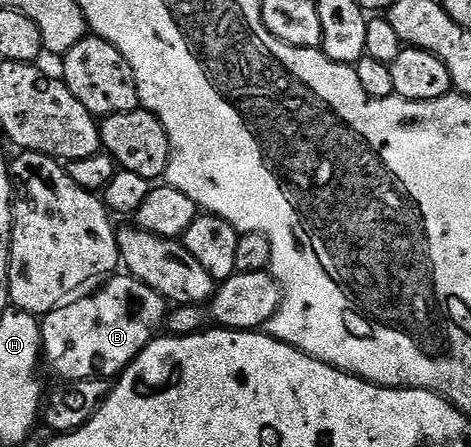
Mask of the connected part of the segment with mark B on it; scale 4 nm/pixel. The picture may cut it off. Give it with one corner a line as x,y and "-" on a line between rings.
113,275
102,285
105,286
98,293
93,293
90,297
78,296
76,299
66,300
40,318
44,364
47,369
49,365
51,372
58,373
62,382
78,381
94,375
106,379
116,378
148,347
160,330
157,328
166,324
167,302
158,293
151,291
147,283
139,283
128,275

